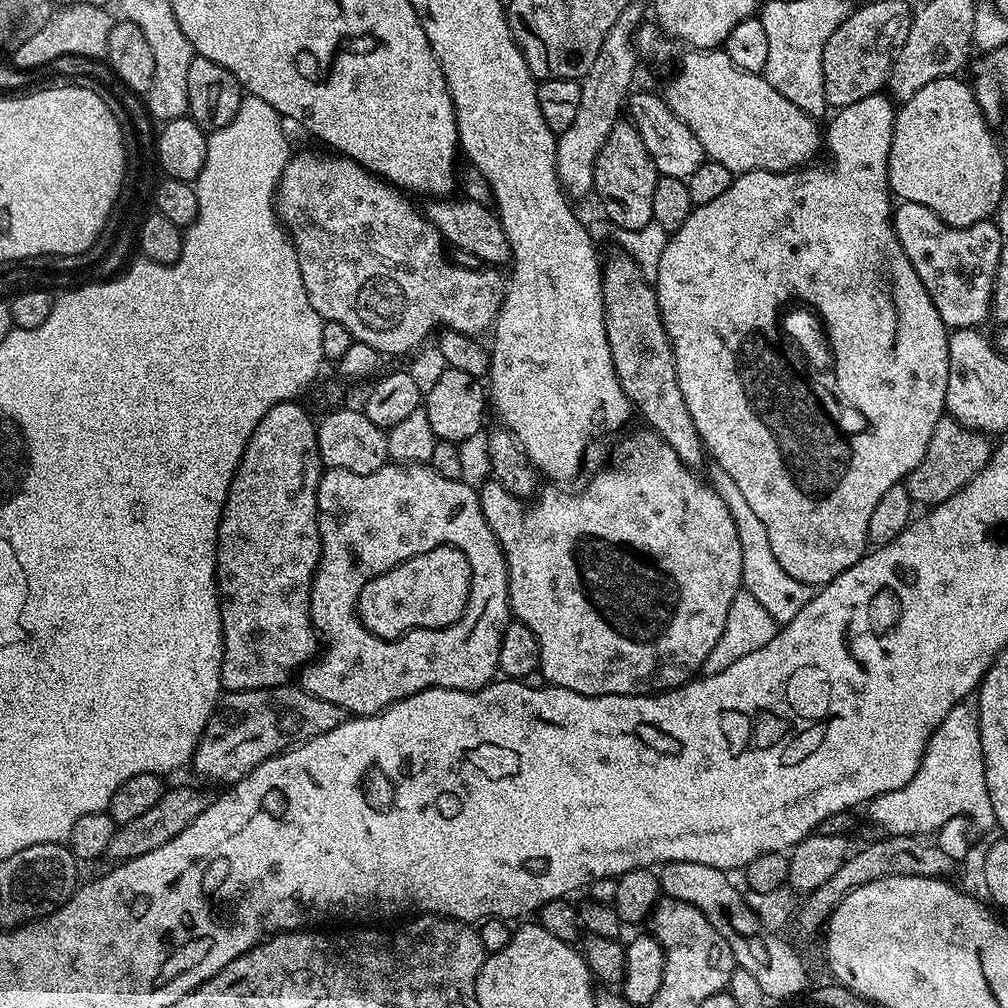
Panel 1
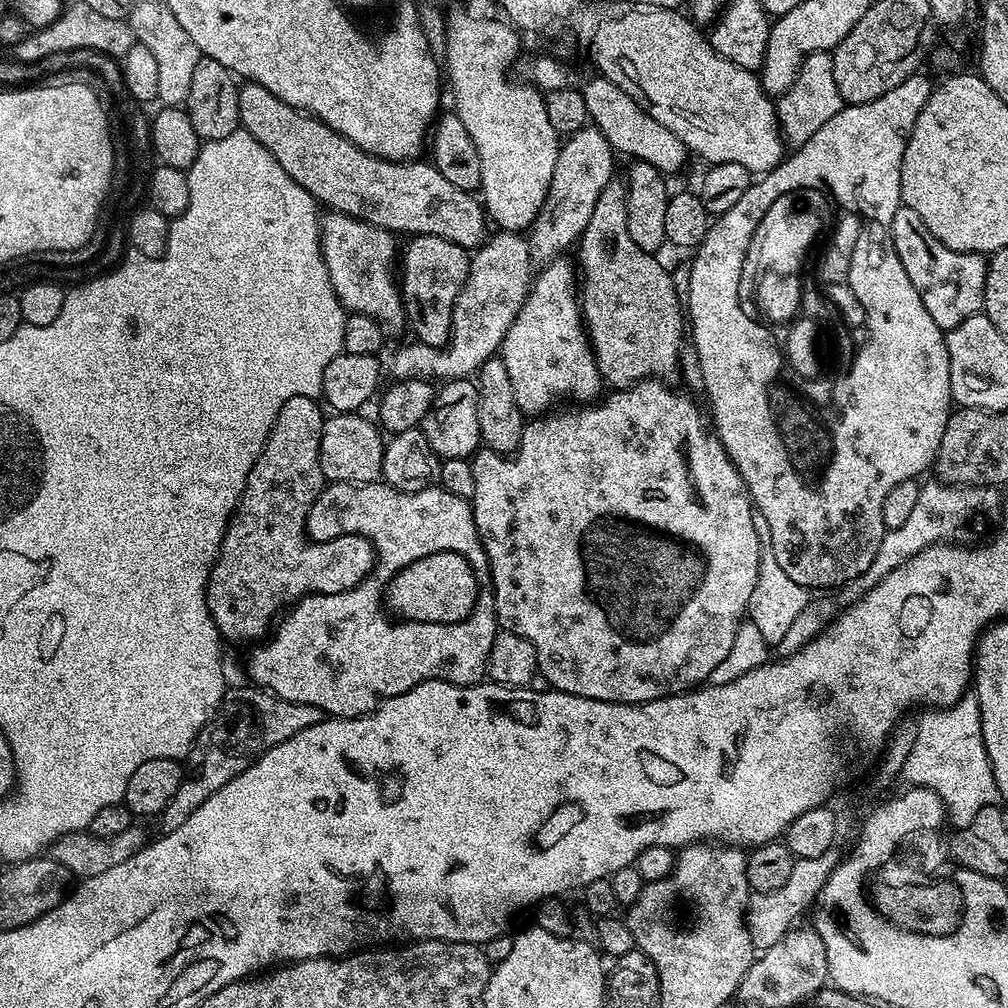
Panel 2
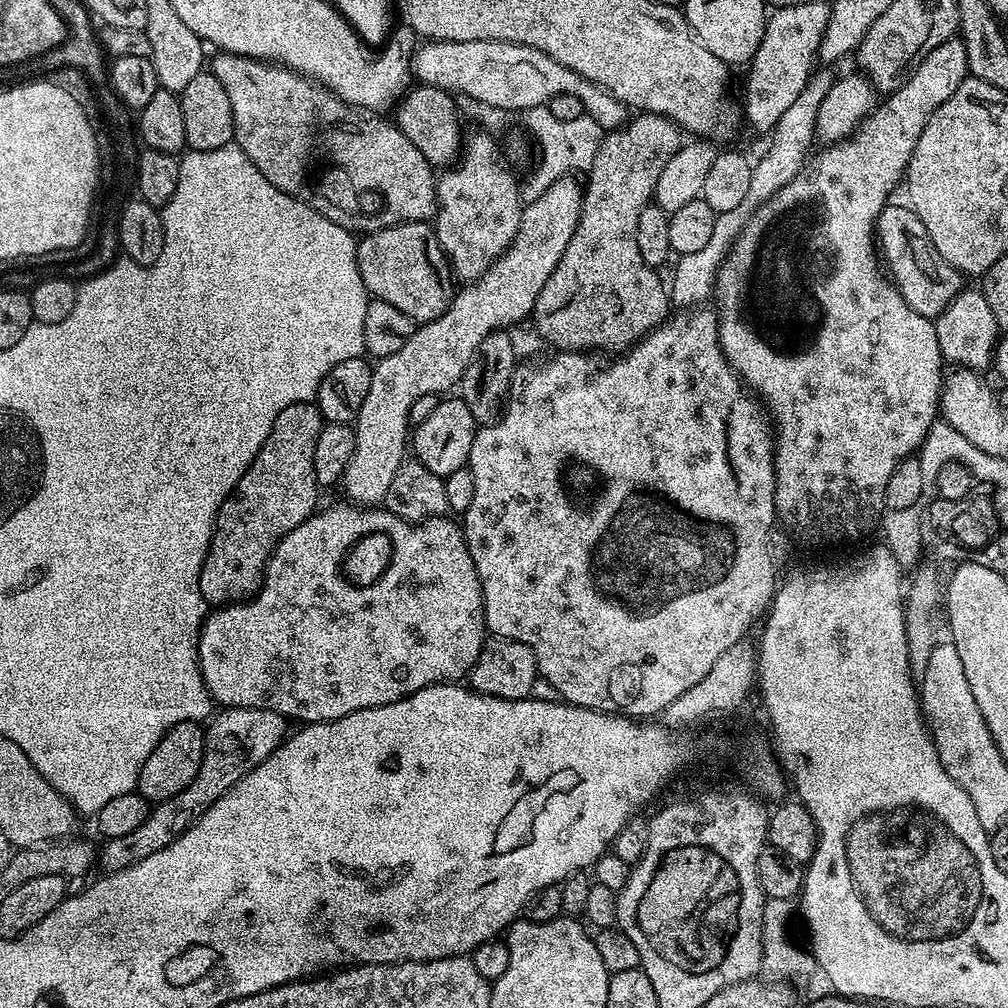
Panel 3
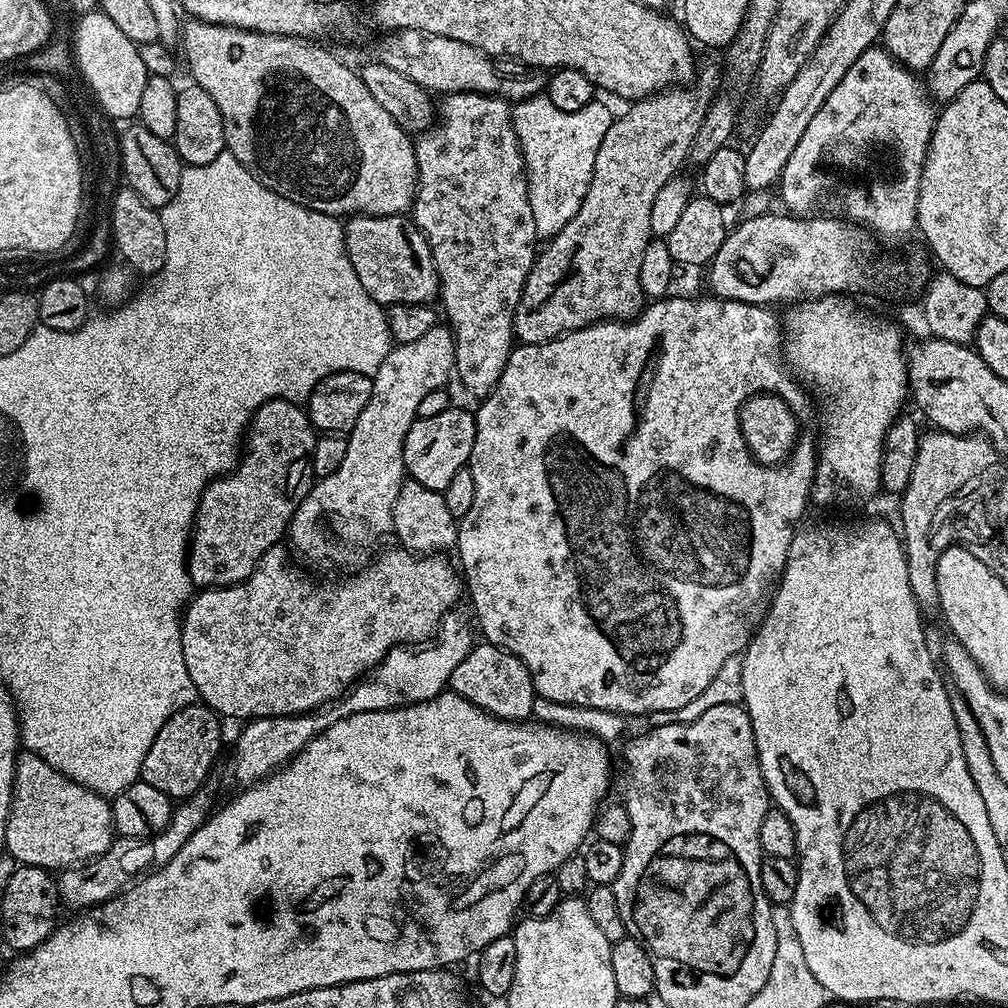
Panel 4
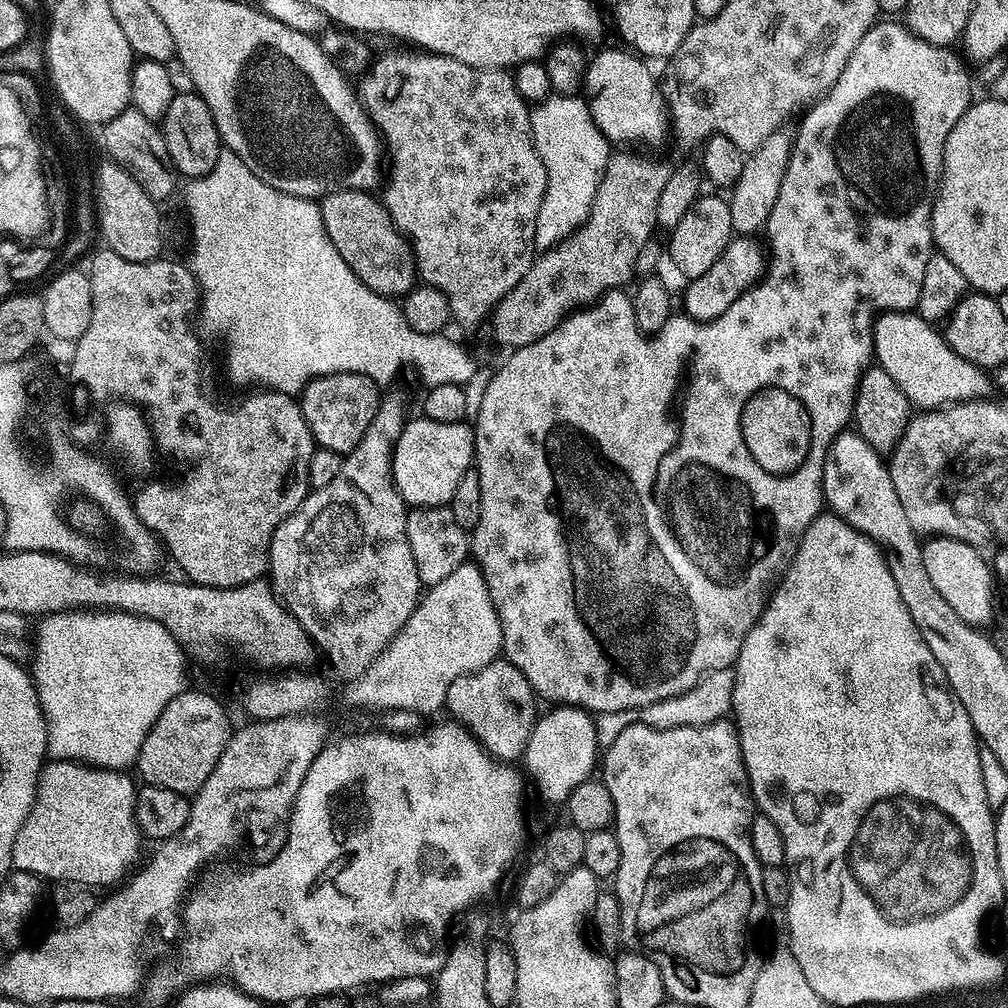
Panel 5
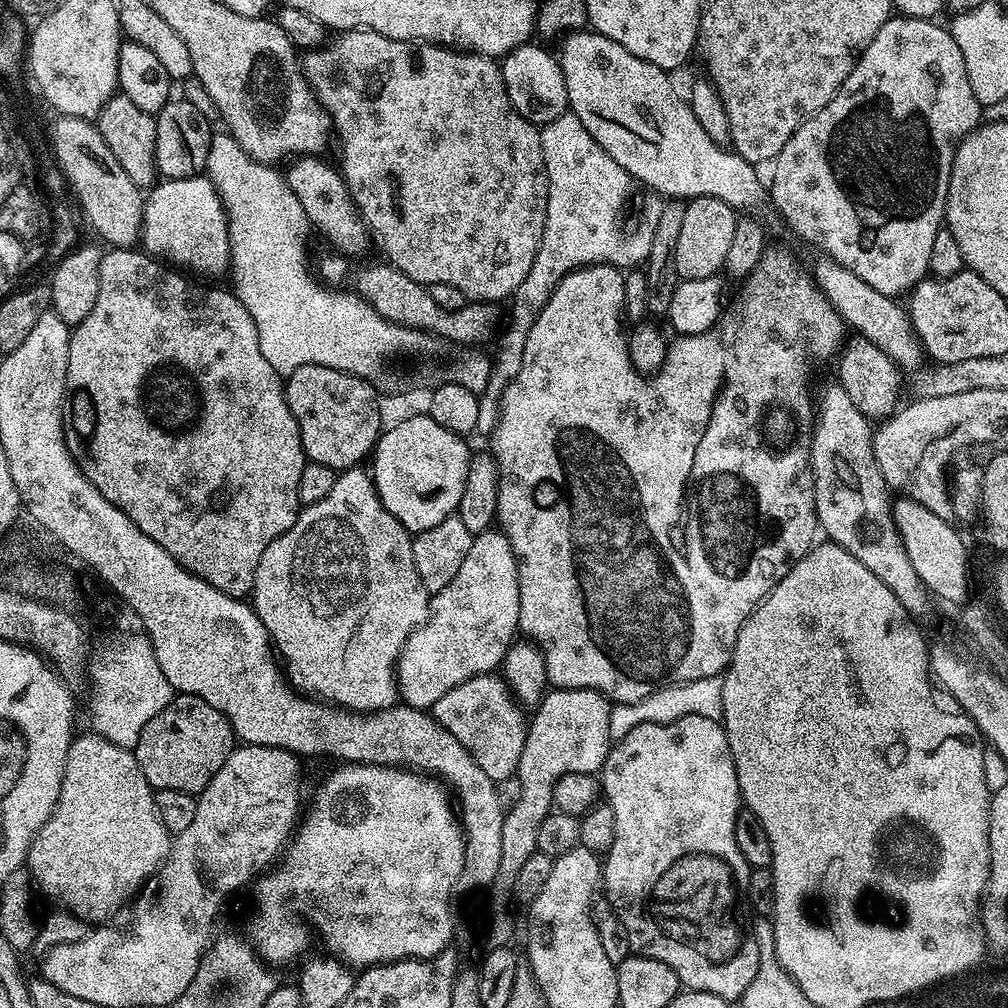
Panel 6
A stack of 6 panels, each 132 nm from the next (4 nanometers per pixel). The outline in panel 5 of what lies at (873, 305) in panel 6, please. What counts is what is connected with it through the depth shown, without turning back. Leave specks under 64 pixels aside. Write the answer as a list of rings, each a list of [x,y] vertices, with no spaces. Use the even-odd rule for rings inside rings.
[[[884,310],[875,317],[872,325],[872,351],[875,363],[894,382],[898,382],[898,390],[906,394],[906,398],[913,406],[920,410],[935,410],[949,404],[964,404],[967,400],[982,400],[991,397],[994,384],[985,369],[972,364],[962,354],[958,354],[948,345],[943,335],[936,333],[937,329],[928,324],[915,311],[893,312]]]

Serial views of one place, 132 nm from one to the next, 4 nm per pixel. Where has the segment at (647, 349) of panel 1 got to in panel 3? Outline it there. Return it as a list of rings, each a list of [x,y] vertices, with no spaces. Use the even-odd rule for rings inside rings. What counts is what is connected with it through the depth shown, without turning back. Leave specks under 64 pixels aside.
[[[642,112],[633,115],[621,128],[611,129],[598,146],[598,154],[594,154],[594,162],[586,173],[588,184],[586,180],[583,185],[584,201],[578,226],[562,258],[558,258],[554,274],[546,278],[546,286],[542,286],[542,294],[538,294],[532,307],[531,323],[536,323],[537,334],[546,343],[553,344],[553,349],[562,352],[603,350],[608,354],[623,354],[668,319],[670,292],[665,281],[664,284],[660,281],[660,272],[642,260],[637,241],[638,218],[653,199],[662,166],[670,162],[681,143],[682,132],[674,121],[653,112]]]

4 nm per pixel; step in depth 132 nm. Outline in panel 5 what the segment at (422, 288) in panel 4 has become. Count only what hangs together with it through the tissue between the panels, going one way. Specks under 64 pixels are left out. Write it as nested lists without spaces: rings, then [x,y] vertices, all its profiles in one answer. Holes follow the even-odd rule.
[[[344,188],[323,197],[319,206],[326,234],[338,254],[368,289],[374,290],[379,296],[388,296],[394,285],[402,285],[405,289],[415,287],[418,274],[416,257],[407,237],[397,231],[383,201],[374,197],[366,192],[357,192],[354,188]]]

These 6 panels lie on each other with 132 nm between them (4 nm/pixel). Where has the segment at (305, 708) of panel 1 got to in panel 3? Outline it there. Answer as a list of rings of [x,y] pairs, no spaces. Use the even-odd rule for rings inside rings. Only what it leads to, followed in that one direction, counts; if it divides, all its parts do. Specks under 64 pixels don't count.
[[[224,708],[221,713],[220,717],[217,715],[207,725],[202,766],[198,766],[194,782],[190,782],[186,790],[174,794],[174,798],[166,798],[161,804],[155,805],[149,811],[146,822],[138,826],[138,830],[122,838],[104,840],[99,845],[98,864],[100,868],[104,867],[105,873],[126,870],[126,866],[134,866],[142,862],[142,858],[150,858],[150,854],[158,854],[158,850],[173,844],[196,821],[196,817],[201,816],[211,804],[218,802],[226,790],[233,788],[247,772],[254,770],[256,764],[261,764],[278,745],[284,743],[290,732],[289,721],[274,710]]]

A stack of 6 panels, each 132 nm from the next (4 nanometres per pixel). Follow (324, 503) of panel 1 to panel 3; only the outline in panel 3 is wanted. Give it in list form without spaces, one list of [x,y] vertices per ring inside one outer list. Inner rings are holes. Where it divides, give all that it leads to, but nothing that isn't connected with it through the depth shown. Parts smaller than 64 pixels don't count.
[[[351,502],[343,503],[332,504],[329,508],[321,507],[298,526],[294,526],[290,534],[286,534],[279,540],[268,560],[268,565],[264,568],[264,580],[260,583],[255,596],[247,602],[217,607],[205,616],[198,638],[198,662],[206,690],[217,705],[224,708],[265,708],[274,710],[292,722],[300,720],[299,722],[304,724],[321,724],[327,720],[346,718],[346,714],[351,712],[393,704],[403,696],[429,688],[431,684],[463,681],[468,671],[474,666],[474,662],[478,662],[478,654],[484,649],[486,639],[484,595],[478,570],[474,566],[474,558],[470,558],[470,550],[466,546],[463,527],[457,521],[455,524],[454,521],[448,520],[452,518],[447,515],[432,516],[428,520],[409,523],[383,506],[361,507]],[[369,532],[385,532],[392,539],[392,561],[385,572],[372,584],[357,586],[346,579],[338,562],[343,561],[346,546],[355,544],[361,536]]]

